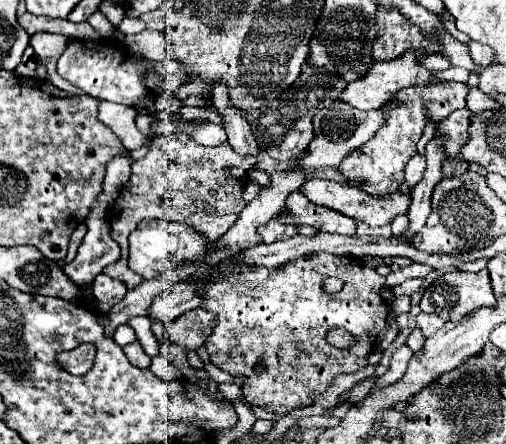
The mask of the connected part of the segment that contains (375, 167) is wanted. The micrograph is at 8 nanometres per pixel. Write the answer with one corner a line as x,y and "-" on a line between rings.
445,82
437,86
413,86
413,90
401,90
401,94
397,94
397,102
401,104
395,108
387,106
389,120
385,122
385,126
377,130
377,134
365,146
361,146
361,150
353,150
353,154
349,154
349,158
345,158
345,162
341,162
337,170
357,186
359,182
363,182
363,190
377,198
397,192
399,184
405,182
403,180
405,164
417,152
415,144
425,128
425,110
429,108
433,122
439,122
447,118
451,112
465,108
467,92
469,86
459,82

